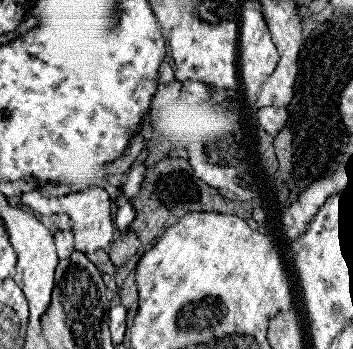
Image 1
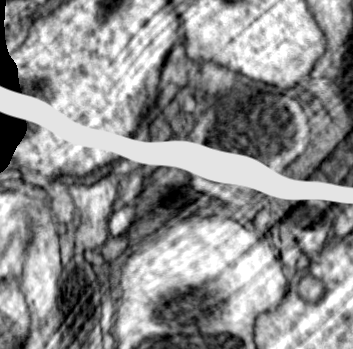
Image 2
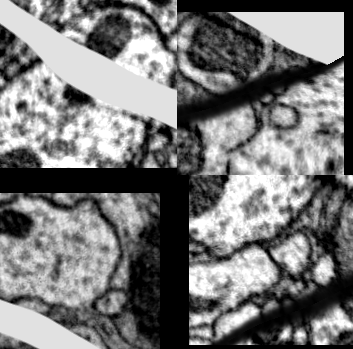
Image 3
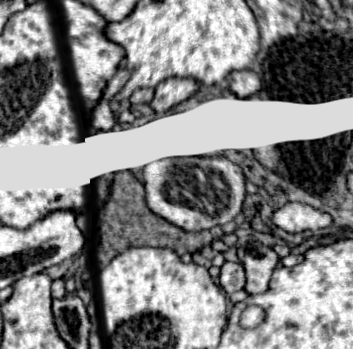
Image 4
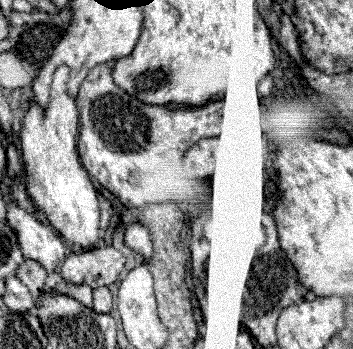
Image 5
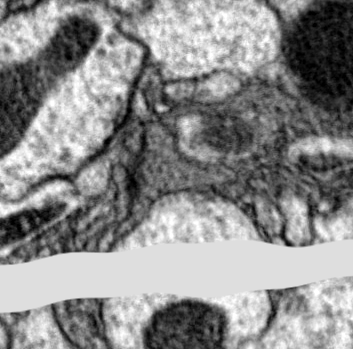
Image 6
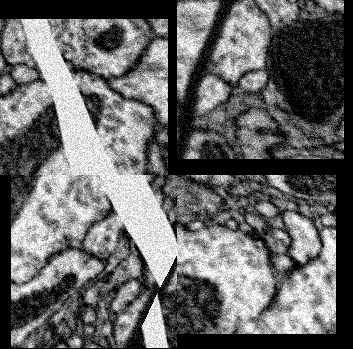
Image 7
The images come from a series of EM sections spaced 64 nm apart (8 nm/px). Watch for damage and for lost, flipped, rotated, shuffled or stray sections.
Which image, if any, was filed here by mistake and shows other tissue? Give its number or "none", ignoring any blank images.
5

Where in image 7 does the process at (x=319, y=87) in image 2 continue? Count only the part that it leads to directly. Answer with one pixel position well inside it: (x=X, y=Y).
(x=253, y=81)

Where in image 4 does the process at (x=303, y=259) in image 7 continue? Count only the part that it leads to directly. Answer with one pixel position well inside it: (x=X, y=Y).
(x=261, y=261)

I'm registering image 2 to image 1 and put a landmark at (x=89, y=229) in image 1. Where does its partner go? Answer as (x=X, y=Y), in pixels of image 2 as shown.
(x=88, y=227)

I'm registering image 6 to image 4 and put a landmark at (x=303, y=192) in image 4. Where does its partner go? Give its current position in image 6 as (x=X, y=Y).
(x=330, y=125)

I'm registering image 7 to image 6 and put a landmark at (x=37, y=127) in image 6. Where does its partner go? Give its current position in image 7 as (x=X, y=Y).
(x=40, y=190)

